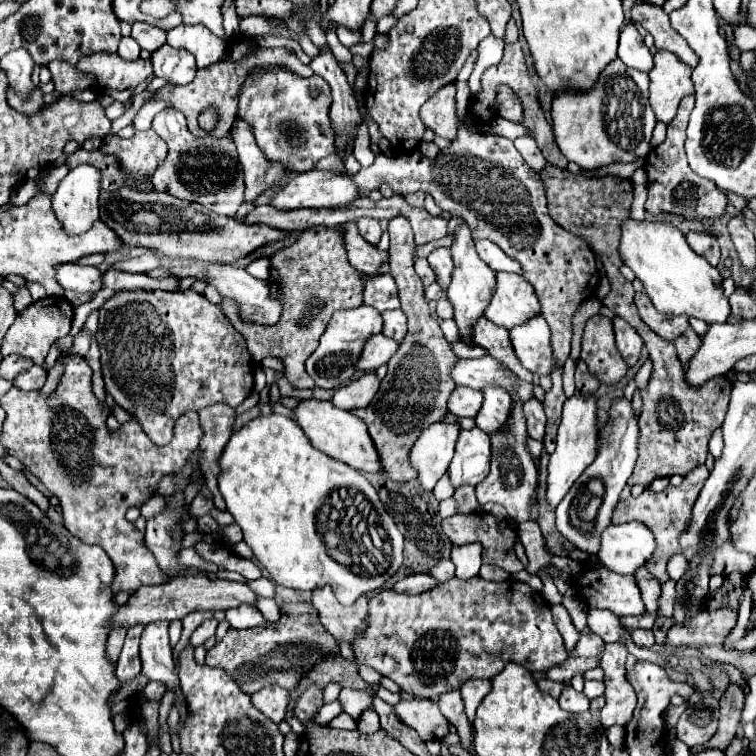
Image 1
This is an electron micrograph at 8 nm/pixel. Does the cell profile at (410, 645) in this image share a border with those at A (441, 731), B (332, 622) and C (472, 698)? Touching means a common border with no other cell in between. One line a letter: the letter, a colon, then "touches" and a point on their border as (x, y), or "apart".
A: touches (420, 698)
B: touches (365, 623)
C: touches (473, 679)

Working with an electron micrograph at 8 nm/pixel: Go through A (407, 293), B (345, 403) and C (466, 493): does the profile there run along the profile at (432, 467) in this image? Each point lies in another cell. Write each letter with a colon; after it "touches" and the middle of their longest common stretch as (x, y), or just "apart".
A: touches (413, 444)
B: apart
C: apart

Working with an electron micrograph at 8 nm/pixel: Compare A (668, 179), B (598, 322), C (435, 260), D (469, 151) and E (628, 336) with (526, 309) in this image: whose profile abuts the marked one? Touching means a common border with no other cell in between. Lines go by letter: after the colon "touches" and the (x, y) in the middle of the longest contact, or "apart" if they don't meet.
A: apart
B: apart
C: apart
D: touches (533, 290)
E: apart

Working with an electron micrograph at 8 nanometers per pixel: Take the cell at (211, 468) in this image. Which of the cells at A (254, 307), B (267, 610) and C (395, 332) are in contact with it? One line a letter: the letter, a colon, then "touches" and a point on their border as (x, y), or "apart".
A: apart
B: apart
C: apart

